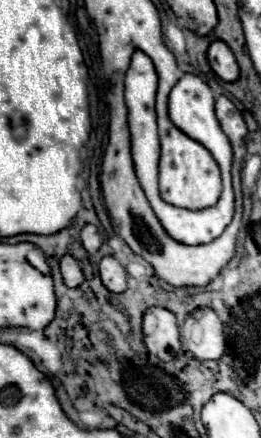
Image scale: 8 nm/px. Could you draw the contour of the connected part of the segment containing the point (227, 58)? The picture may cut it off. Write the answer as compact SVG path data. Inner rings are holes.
M223 40L211 42L211 46L207 50L207 60L209 60L213 72L221 80L235 82L235 78L239 78L239 66L235 62L235 56L231 54L231 48Z

